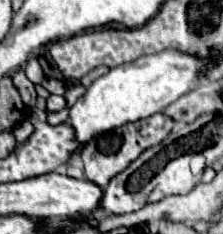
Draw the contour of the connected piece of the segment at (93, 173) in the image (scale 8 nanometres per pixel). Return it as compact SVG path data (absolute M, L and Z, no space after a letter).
M157 112L157 114L149 116L149 118L123 124L123 126L119 126L115 130L109 130L109 132L103 132L103 134L91 138L81 148L81 160L83 160L83 166L87 168L87 178L91 182L99 184L101 188L105 188L109 184L109 180L113 176L117 176L119 172L123 172L141 152L145 152L147 148L157 146L161 140L165 140L167 134L171 132L173 124L175 122L169 116L165 116L163 112Z

